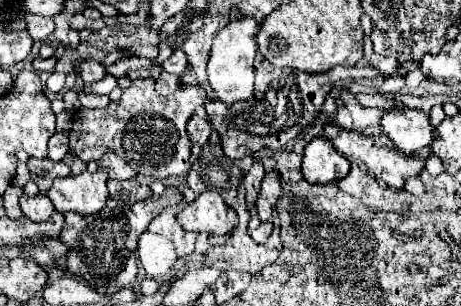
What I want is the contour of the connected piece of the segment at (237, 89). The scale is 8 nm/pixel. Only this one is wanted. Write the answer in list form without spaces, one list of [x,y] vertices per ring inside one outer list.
[[[252,17],[234,19],[228,23],[216,37],[210,51],[208,61],[208,81],[210,87],[216,93],[216,99],[222,101],[226,107],[232,107],[238,101],[250,99],[254,89],[254,55],[256,55],[256,43],[252,41],[252,35],[256,35],[258,23]]]

